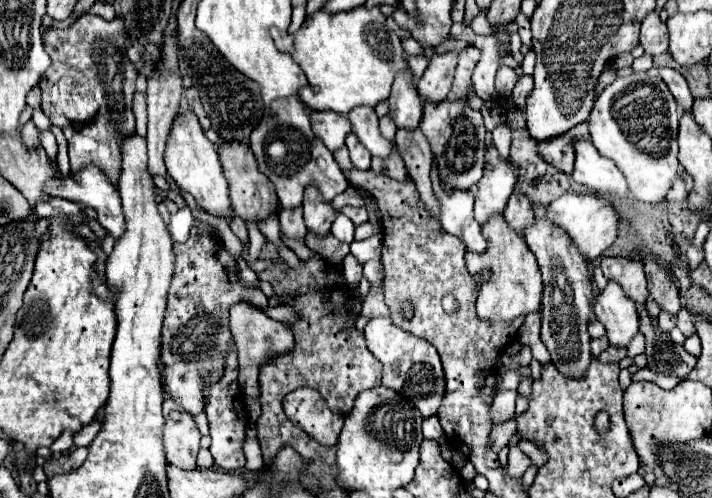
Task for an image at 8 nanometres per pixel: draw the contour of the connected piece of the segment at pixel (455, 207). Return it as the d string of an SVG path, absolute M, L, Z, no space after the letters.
M432 166L432 184L434 192L440 200L440 224L448 234L460 238L470 252L484 254L486 240L482 236L481 226L474 220L474 194L468 192L452 192L446 194L440 180L436 166Z

